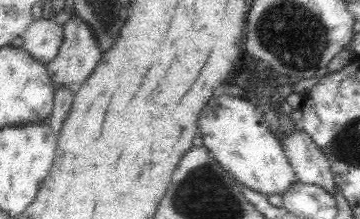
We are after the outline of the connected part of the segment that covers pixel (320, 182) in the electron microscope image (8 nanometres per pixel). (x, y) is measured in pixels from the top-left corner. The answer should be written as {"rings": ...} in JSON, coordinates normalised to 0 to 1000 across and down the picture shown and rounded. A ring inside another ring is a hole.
{"rings":[[[828,575],[814,607],[789,621],[783,653],[825,831],[886,849],[928,900],[939,872],[917,772],[919,744],[892,680],[881,680],[881,662],[869,658],[869,635]]]}

